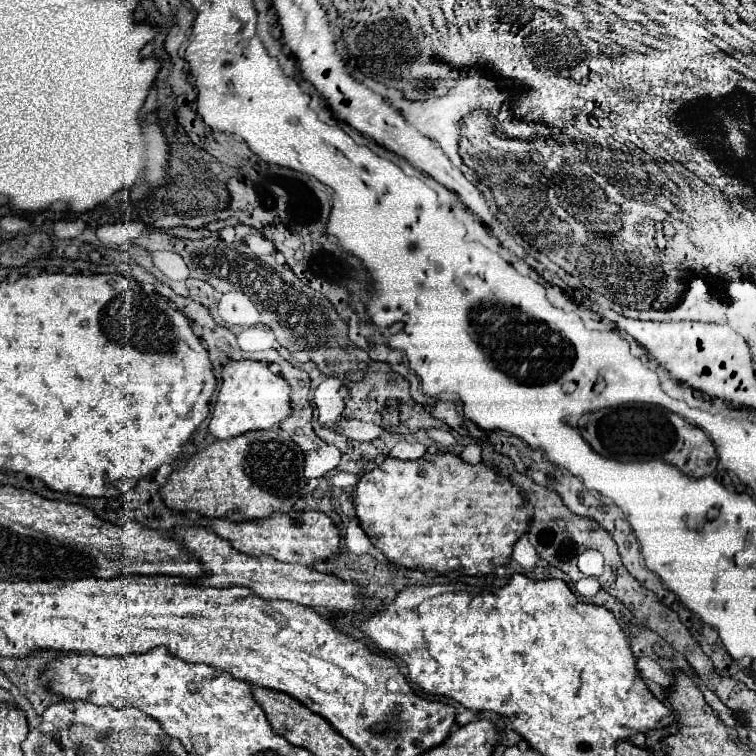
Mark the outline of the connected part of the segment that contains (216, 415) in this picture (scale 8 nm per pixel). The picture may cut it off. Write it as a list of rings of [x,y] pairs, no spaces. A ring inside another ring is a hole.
[[[231,360],[221,370],[221,390],[209,422],[209,432],[219,438],[235,438],[253,430],[277,430],[291,416],[291,388],[287,380],[273,374],[265,364],[253,360]]]

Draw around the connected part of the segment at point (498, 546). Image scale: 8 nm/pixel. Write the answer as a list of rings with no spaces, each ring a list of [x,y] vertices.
[[[427,452],[419,460],[385,458],[361,476],[355,492],[355,510],[371,544],[379,548],[389,562],[421,572],[433,570],[441,574],[451,570],[469,576],[493,574],[497,566],[509,562],[517,540],[527,532],[529,524],[525,500],[509,478],[499,476],[495,468],[485,466],[483,462],[473,466],[449,452]]]

